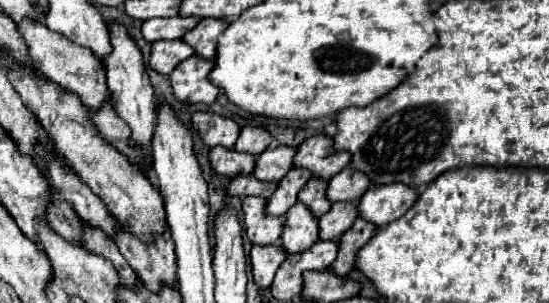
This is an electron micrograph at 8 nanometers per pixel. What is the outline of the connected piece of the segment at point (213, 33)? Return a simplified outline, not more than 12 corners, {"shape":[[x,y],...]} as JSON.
{"shape":[[202,19],[184,41],[212,59],[226,19]]}

